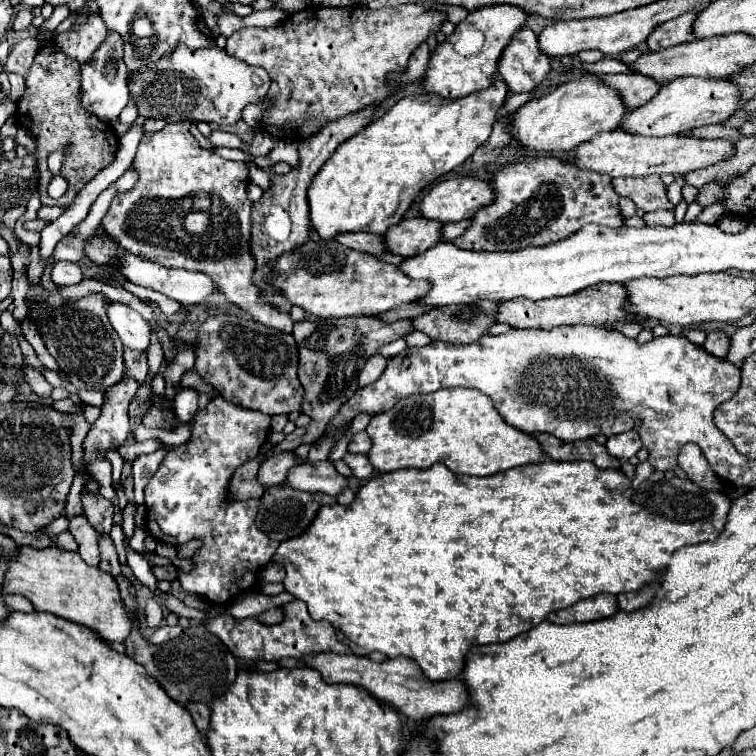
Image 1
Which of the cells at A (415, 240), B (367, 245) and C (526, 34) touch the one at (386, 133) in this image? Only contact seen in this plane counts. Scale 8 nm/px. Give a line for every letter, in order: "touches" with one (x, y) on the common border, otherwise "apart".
A: touches (392, 225)
B: touches (357, 231)
C: touches (505, 82)

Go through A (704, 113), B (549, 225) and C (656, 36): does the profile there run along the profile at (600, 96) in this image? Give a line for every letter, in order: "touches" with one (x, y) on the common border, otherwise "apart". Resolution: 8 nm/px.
A: touches (622, 118)
B: touches (545, 154)
C: apart

